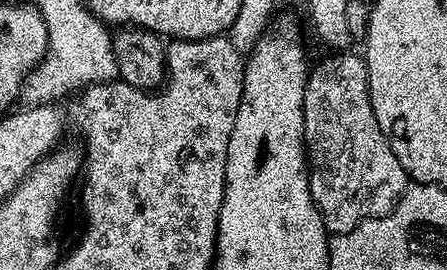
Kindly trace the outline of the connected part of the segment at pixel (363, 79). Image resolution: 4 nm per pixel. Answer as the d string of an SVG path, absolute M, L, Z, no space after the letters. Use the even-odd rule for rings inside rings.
M331 53L328 59L310 68L305 85L303 106L303 146L307 156L307 176L313 201L331 235L344 235L367 219L379 219L397 205L409 186L409 176L401 169L401 161L393 157L387 135L381 133L369 97L367 60L362 54Z

